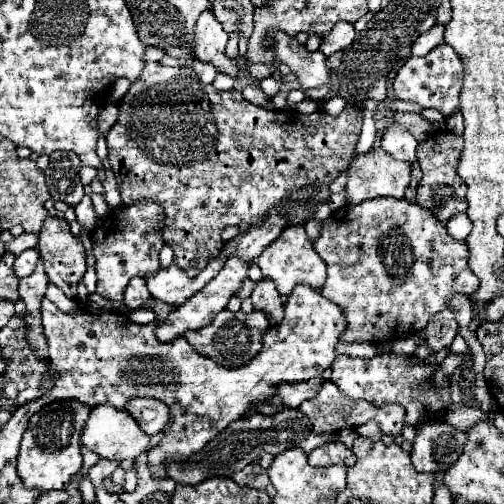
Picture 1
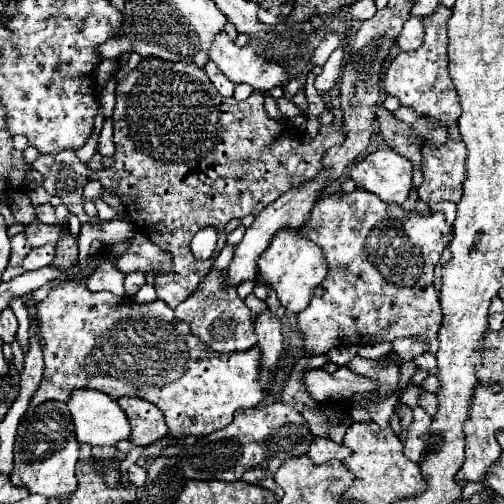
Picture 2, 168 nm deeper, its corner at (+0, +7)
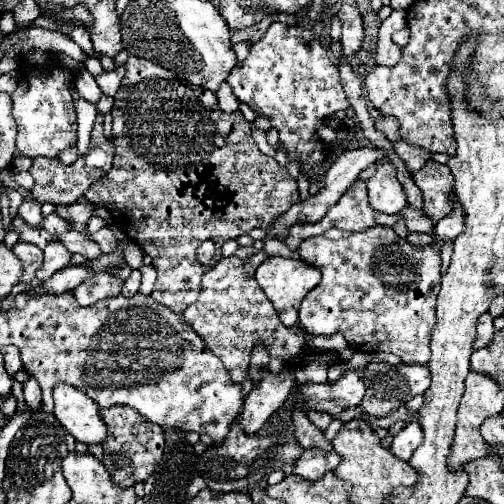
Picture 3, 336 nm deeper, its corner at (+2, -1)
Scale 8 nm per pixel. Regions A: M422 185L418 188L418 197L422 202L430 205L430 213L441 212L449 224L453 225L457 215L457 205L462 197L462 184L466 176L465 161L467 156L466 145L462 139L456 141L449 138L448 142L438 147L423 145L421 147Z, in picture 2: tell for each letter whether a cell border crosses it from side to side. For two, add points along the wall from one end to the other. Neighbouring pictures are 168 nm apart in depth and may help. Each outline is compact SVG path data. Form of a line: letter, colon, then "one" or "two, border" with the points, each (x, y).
A: two, border (429, 204), (446, 200), (456, 205)

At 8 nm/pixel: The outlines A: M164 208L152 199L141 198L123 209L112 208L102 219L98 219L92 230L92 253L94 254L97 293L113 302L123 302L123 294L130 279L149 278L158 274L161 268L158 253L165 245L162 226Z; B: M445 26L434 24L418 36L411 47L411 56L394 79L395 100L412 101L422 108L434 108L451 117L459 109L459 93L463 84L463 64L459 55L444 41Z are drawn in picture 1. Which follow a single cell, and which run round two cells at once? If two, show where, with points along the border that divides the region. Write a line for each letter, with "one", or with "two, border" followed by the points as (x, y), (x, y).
A: one
B: two, border (444, 42), (425, 54), (411, 56)

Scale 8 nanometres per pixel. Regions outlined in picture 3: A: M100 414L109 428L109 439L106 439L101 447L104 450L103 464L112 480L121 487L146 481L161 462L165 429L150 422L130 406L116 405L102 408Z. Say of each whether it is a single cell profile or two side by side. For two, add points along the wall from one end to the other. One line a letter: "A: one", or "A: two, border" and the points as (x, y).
A: one

